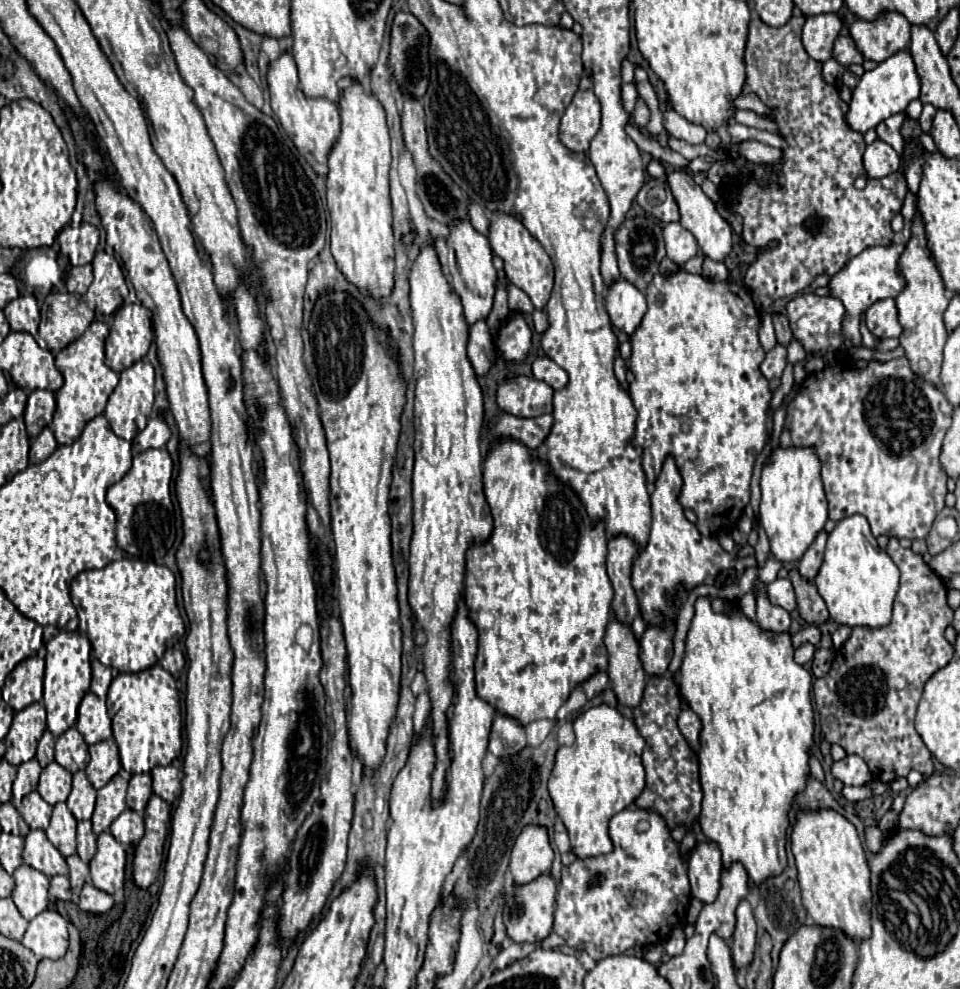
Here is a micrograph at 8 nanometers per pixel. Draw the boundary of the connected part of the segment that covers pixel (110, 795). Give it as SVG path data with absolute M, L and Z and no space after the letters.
M115 775L105 787L97 791L97 805L93 813L93 833L99 835L109 829L109 825L123 813L127 793L127 781L121 775Z

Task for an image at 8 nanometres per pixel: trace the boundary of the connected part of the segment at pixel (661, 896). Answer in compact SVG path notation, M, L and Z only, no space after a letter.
M623 809L611 817L609 837L613 841L611 853L575 859L571 865L563 867L553 921L553 931L565 939L567 947L587 951L595 961L611 953L623 953L635 945L649 947L663 943L675 929L675 923L685 917L685 907L689 907L691 901L687 861L681 859L679 845L671 839L663 817L645 809Z

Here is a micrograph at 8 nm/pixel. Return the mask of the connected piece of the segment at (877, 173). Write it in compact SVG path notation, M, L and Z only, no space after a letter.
M877 139L871 145L867 145L865 155L863 155L863 163L865 163L865 171L867 177L887 177L889 173L895 173L899 169L899 155L895 153L895 149Z

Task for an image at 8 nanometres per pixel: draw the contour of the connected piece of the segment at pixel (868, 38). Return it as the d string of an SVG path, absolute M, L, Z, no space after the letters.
M883 11L875 21L857 19L849 31L863 57L881 63L891 53L909 47L911 23L897 11Z

